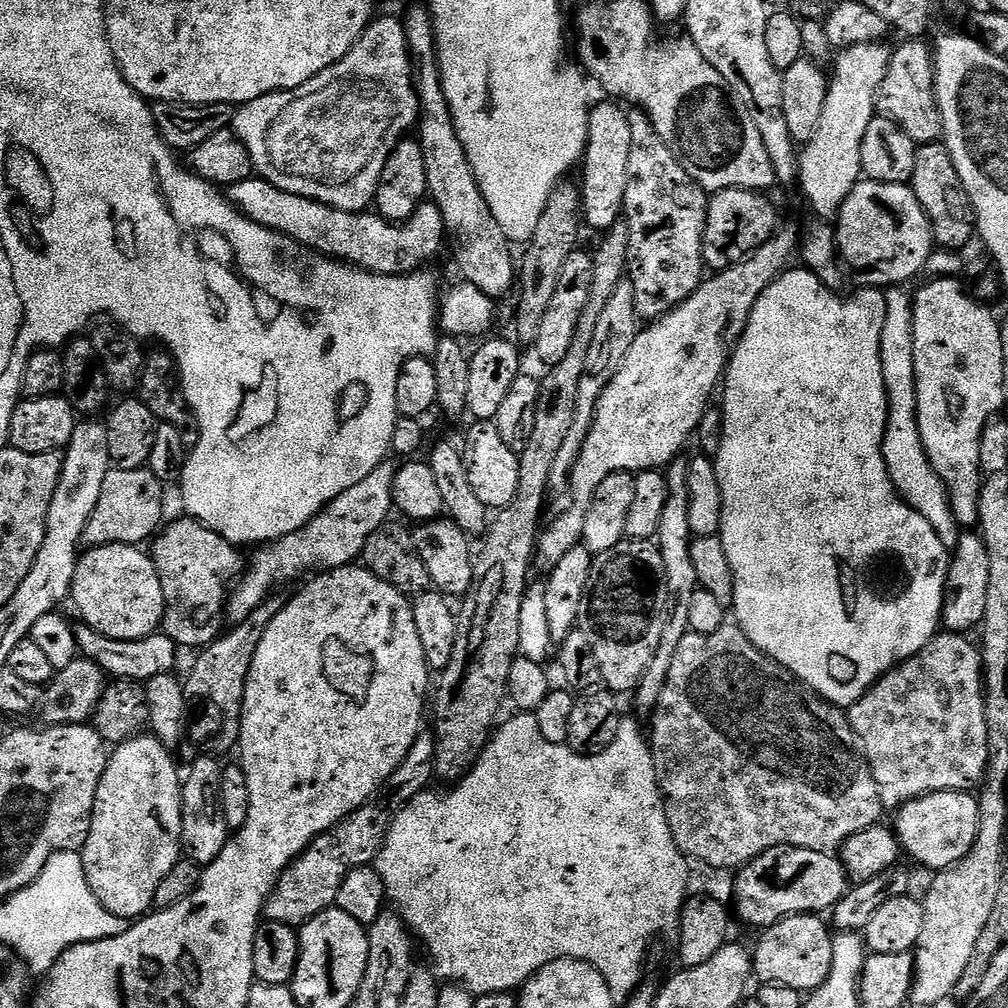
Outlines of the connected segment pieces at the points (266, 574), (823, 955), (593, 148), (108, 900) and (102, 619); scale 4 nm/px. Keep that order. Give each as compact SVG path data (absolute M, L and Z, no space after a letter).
M391 462L378 465L366 478L362 478L362 482L358 482L358 486L350 486L346 494L338 494L338 498L334 498L313 520L306 522L306 526L294 530L294 534L286 534L281 540L257 547L253 551L256 553L252 556L252 569L249 572L247 569L231 589L226 605L227 623L241 624L250 618L265 598L279 589L276 588L279 584L288 584L307 572L346 568L359 561L366 542L370 542L370 534L389 523L391 516L388 515L393 515L392 491L397 469L397 465Z
M820 914L787 916L776 924L771 924L759 933L760 941L754 947L752 969L755 979L810 994L822 986L830 974L830 966L834 962L833 935L829 921Z
M608 102L612 104L600 104L591 109L588 114L588 146L584 149L584 155L582 157L582 169L584 168L584 180L582 179L582 191L584 193L584 219L583 223L588 224L592 228L597 228L597 233L603 234L608 229L613 228L616 223L622 219L622 213L624 210L624 199L626 198L626 186L628 185L628 171L630 170L630 122L628 121L628 112L625 109L620 109L621 105L616 102Z
M131 736L111 749L102 782L98 782L90 834L80 857L84 863L86 882L94 898L98 898L98 902L106 906L110 914L129 922L135 922L153 911L154 894L158 894L162 878L166 878L166 874L170 874L170 870L174 870L182 858L182 772L176 769L172 756L173 753L157 736Z
M107 544L88 548L76 561L70 600L84 615L83 623L110 638L146 638L164 623L162 582L151 555L140 546Z

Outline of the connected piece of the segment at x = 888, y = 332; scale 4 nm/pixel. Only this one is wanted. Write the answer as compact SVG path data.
M893 286L887 289L888 305L886 306L886 322L880 339L880 357L882 358L882 374L884 385L888 391L888 425L884 431L884 461L886 470L890 474L890 482L897 492L904 497L904 501L922 514L930 526L934 526L934 534L942 538L949 550L956 547L962 529L957 524L952 513L952 503L948 500L948 491L944 489L944 482L938 478L932 469L930 458L922 446L922 434L918 430L918 398L916 397L916 375L914 374L914 334L912 333L912 302L913 297L904 293L905 289Z

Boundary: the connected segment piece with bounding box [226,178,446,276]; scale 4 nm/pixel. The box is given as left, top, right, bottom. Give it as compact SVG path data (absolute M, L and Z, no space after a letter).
M249 178L231 185L226 195L243 216L289 236L301 249L313 248L321 257L343 260L377 276L407 276L409 272L421 271L427 260L434 259L443 250L444 236L446 240L440 207L431 202L421 204L409 220L393 222L372 210L347 212L278 190L278 186L263 178Z

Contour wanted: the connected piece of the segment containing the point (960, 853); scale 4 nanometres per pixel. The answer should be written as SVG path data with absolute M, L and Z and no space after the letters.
M971 791L931 792L915 796L895 813L894 831L900 839L900 847L920 864L931 870L943 870L954 866L974 846L980 821L980 801Z

